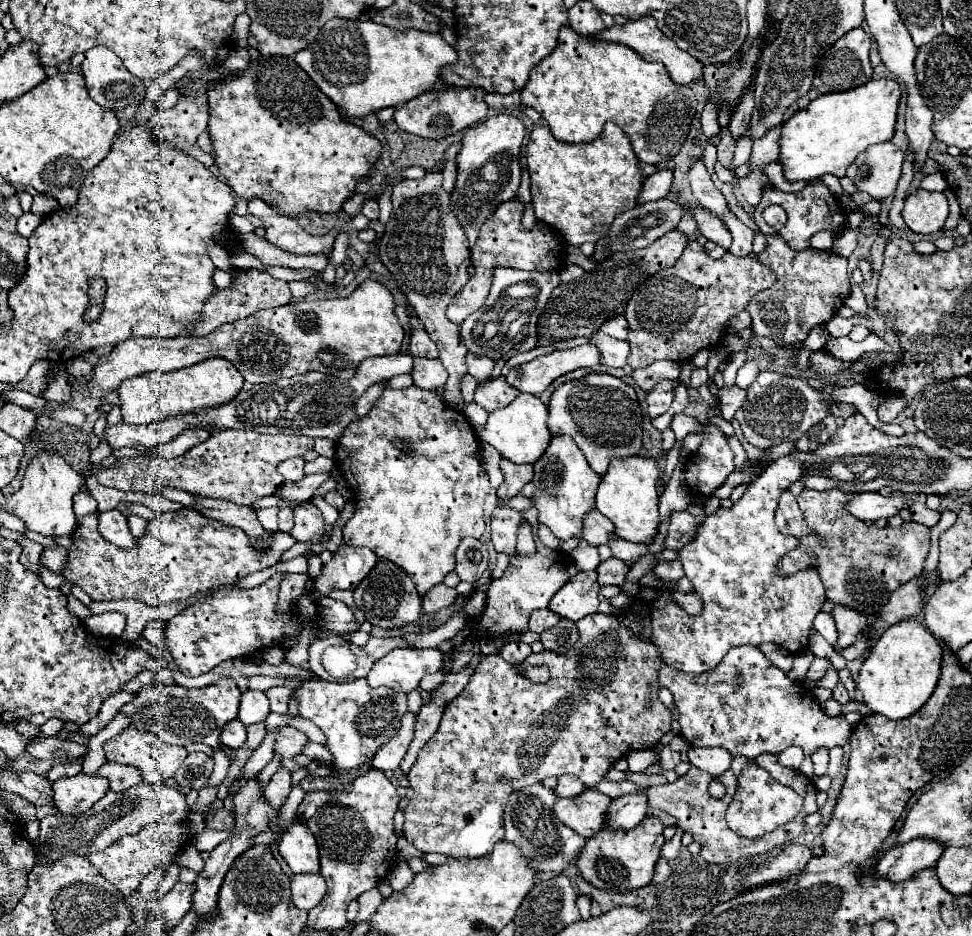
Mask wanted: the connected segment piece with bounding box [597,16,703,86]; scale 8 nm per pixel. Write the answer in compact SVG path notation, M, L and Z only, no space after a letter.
M643 16L639 20L629 20L623 26L605 28L601 34L597 34L597 38L625 44L625 46L633 48L635 52L639 52L639 56L643 56L647 62L661 62L661 64L665 64L669 74L671 74L671 78L673 78L673 82L679 84L679 86L687 86L687 84L691 84L691 82L695 82L695 80L699 80L703 76L703 64L697 58L693 58L691 54L679 50L677 44L659 30L655 18L651 18L651 16Z

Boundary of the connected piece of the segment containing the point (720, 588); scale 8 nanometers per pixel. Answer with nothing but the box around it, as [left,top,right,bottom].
[651,456,825,674]

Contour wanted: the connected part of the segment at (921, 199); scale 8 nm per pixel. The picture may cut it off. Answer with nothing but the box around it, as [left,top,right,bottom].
[903,190,949,234]

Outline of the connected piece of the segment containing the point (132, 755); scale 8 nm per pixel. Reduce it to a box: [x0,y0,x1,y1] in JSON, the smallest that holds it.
[105,726,187,784]

